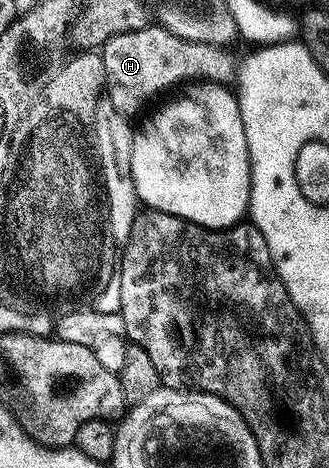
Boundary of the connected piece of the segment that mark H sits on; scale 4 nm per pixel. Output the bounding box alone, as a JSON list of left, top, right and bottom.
[100,24,229,116]

